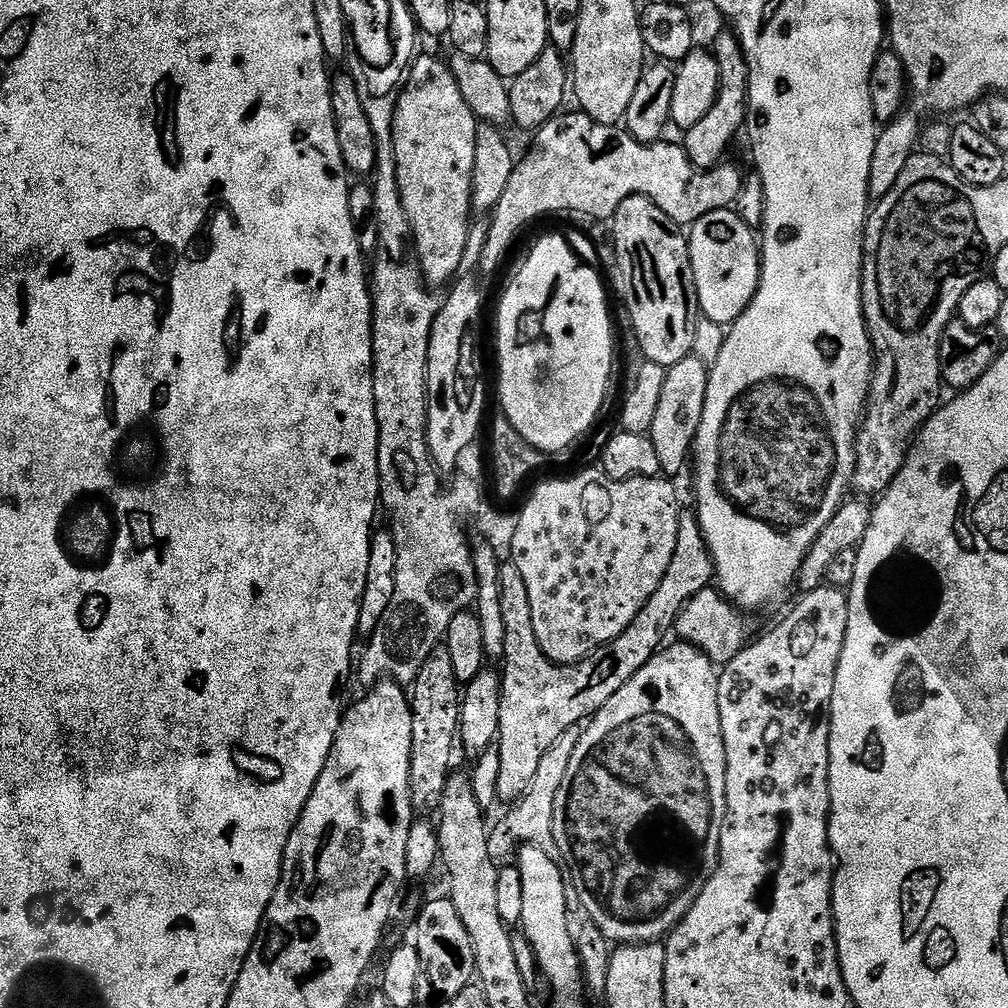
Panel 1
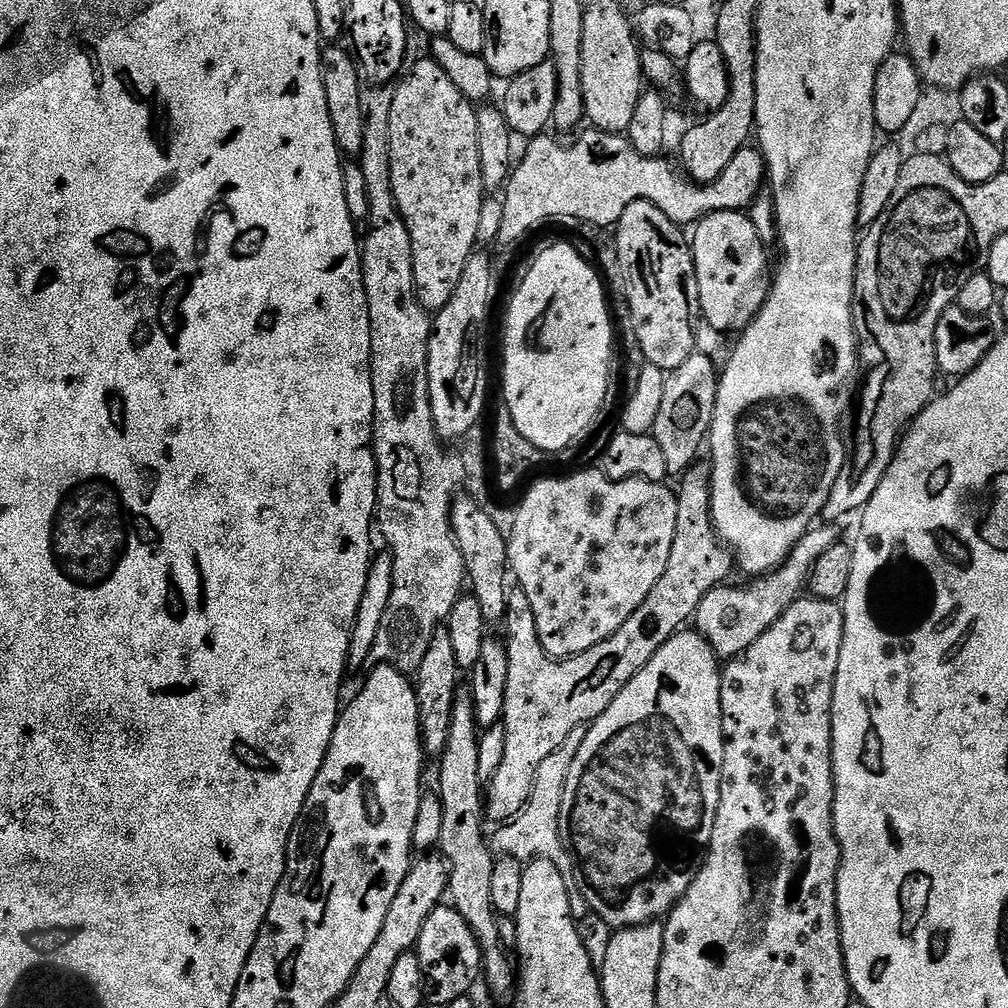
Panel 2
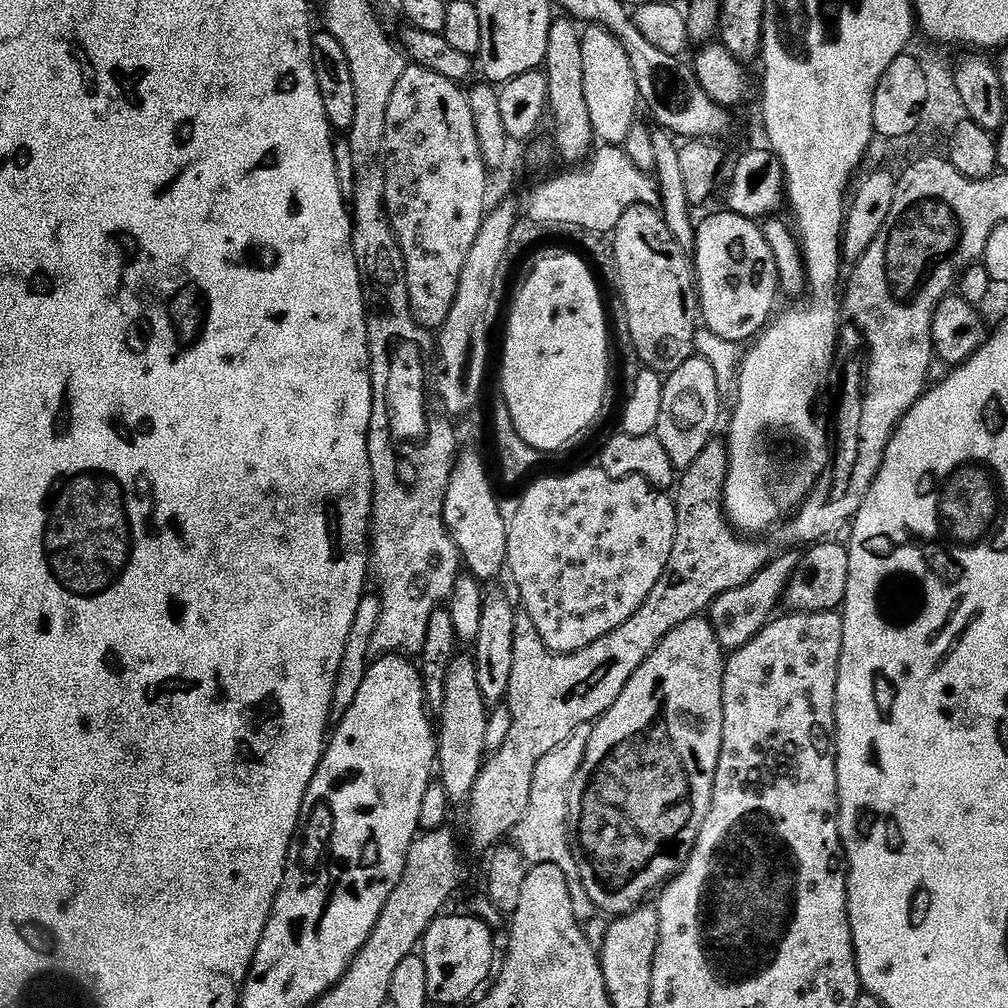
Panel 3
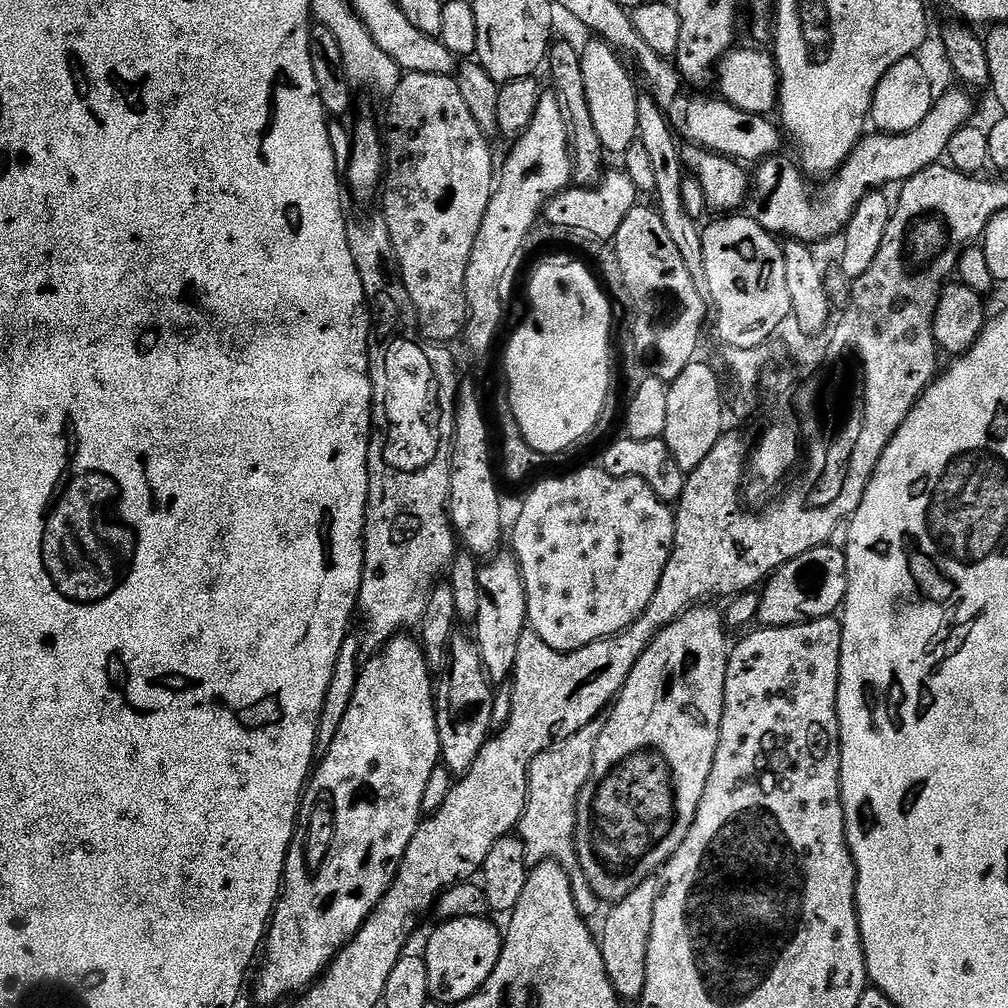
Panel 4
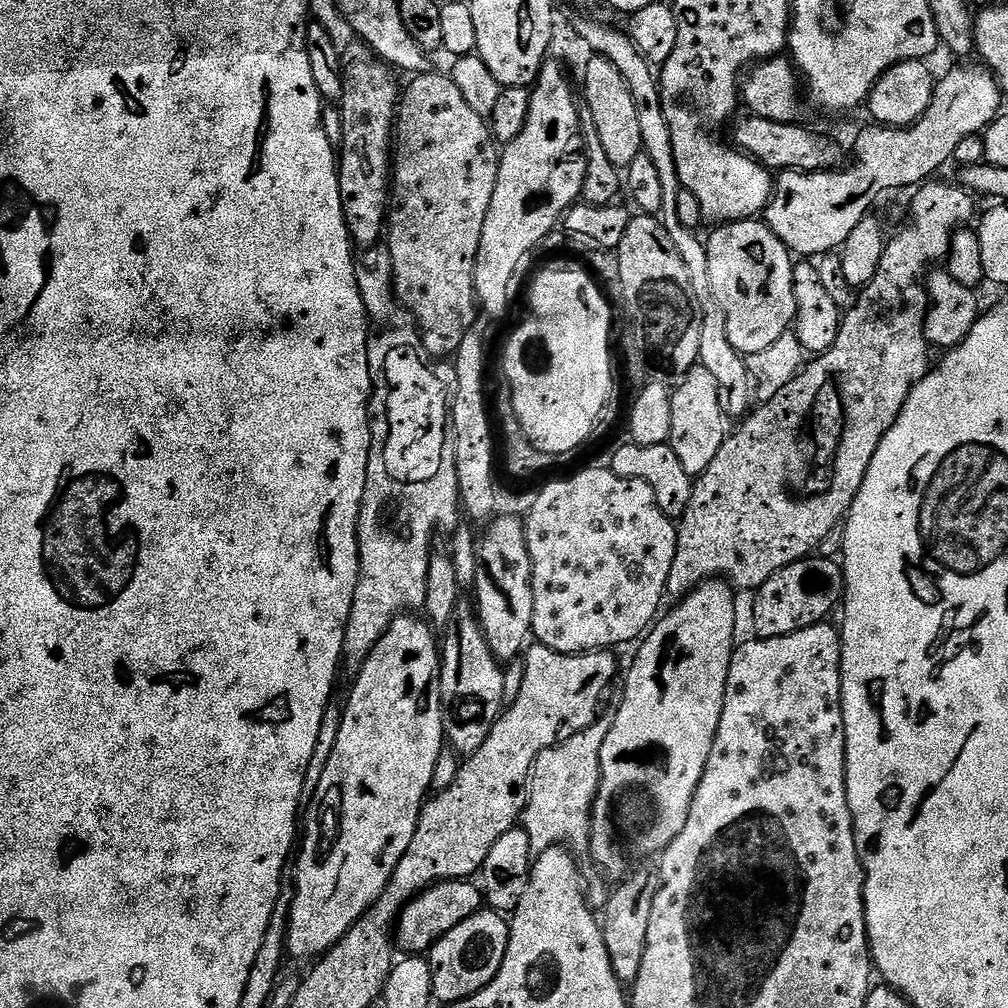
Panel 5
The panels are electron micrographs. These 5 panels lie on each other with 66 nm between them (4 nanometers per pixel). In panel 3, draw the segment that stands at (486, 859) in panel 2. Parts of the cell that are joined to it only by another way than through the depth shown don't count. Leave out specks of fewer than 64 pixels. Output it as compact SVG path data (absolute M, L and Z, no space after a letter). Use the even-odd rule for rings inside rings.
M456 655L450 662L450 670L446 672L446 694L438 710L440 724L438 720L434 765L438 783L445 788L453 805L467 805L472 798L474 782L478 782L478 774L484 769L486 753L489 751L488 712L490 706L482 698L482 689L478 687L475 659L471 655Z

